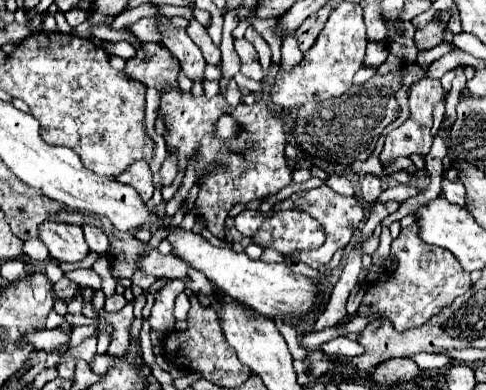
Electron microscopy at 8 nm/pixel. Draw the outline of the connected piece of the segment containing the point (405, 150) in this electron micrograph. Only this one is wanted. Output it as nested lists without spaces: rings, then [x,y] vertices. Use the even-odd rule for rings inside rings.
[[[421,79],[417,83],[411,85],[409,89],[409,117],[407,121],[393,129],[387,137],[385,137],[385,147],[379,155],[379,161],[383,167],[389,167],[397,157],[411,157],[413,153],[419,153],[419,155],[427,155],[429,149],[431,149],[431,143],[433,143],[433,135],[431,135],[431,127],[433,127],[433,107],[439,103],[439,101],[445,101],[447,99],[447,91],[443,89],[441,81],[435,81],[435,79]]]

